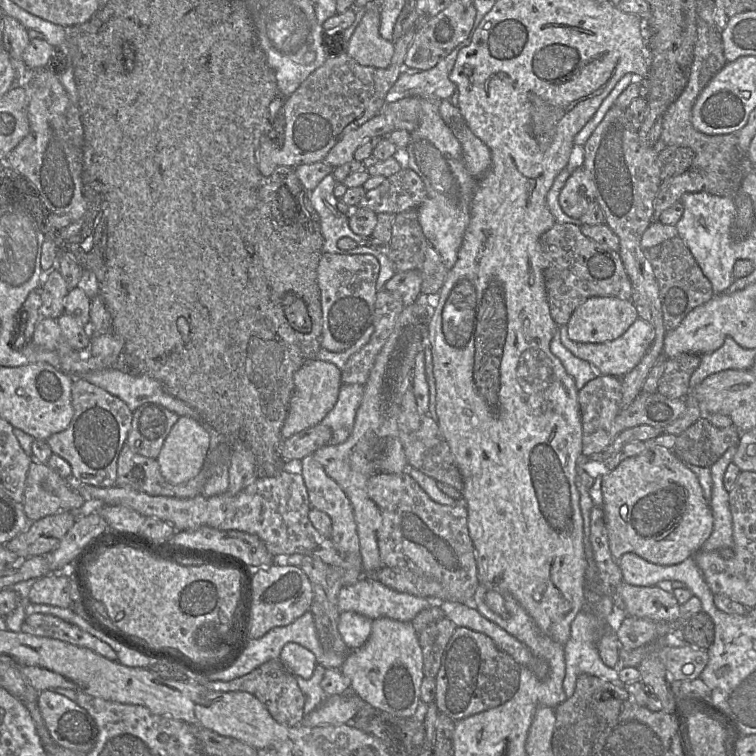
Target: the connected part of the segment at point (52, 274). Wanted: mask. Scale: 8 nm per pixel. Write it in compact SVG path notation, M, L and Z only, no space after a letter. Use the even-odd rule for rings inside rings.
M56 267L44 276L38 290L42 300L40 318L57 320L64 313L64 299L69 289Z

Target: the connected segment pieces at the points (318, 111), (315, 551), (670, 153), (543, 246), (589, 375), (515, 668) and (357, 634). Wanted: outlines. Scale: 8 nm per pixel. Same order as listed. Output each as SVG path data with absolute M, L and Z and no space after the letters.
M411 28L394 41L394 54L385 68L363 66L346 51L331 53L322 66L312 72L286 98L284 103L284 140L280 147L263 135L256 151L256 162L261 173L269 176L278 166L297 167L323 161L329 150L347 133L382 112L389 101L389 91L403 72L404 60L416 28Z
M286 469L271 477L257 477L237 494L228 492L205 497L202 494L192 498L151 496L131 487L96 487L75 483L75 489L85 498L78 516L90 514L105 505L124 505L145 517L154 517L169 522L176 531L195 530L209 526L220 530L239 530L257 535L273 557L302 554L315 556L324 563L340 568L342 558L331 538L322 536L308 518L310 510L307 488L300 472Z
M661 139L654 146L659 154L661 181L687 171L693 161L694 152L684 146L665 146Z
M556 223L539 239L550 315L558 326L566 325L576 308L591 297L631 300L632 286L617 251L585 236L572 223Z
M557 327L550 342L550 350L561 361L566 372L573 378L578 390L598 376L598 373L589 362L576 357L564 347L560 339L559 327Z
M456 627L435 676L434 702L438 713L458 721L504 704L519 688L520 668L515 659L500 650L487 635Z
M342 612L337 623L338 632L350 649L362 647L368 640L372 630L372 620L354 612Z

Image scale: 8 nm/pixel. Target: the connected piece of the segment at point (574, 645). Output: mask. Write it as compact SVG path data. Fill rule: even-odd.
M604 596L579 612L571 625L571 635L564 646L566 674L563 681L563 689L568 698L575 692L577 678L582 674L590 674L604 681L608 681L616 687L625 689L625 683L620 680L619 673L606 666L598 651L598 642L608 630L608 617L613 611L614 600L611 596Z

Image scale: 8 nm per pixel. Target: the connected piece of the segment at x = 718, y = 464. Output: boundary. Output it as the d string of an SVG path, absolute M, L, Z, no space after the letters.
M736 446L728 448L710 467L712 479L710 507L713 514L713 530L709 538L701 545L701 551L720 551L724 548L733 550L734 548L732 517L723 478L735 453Z

